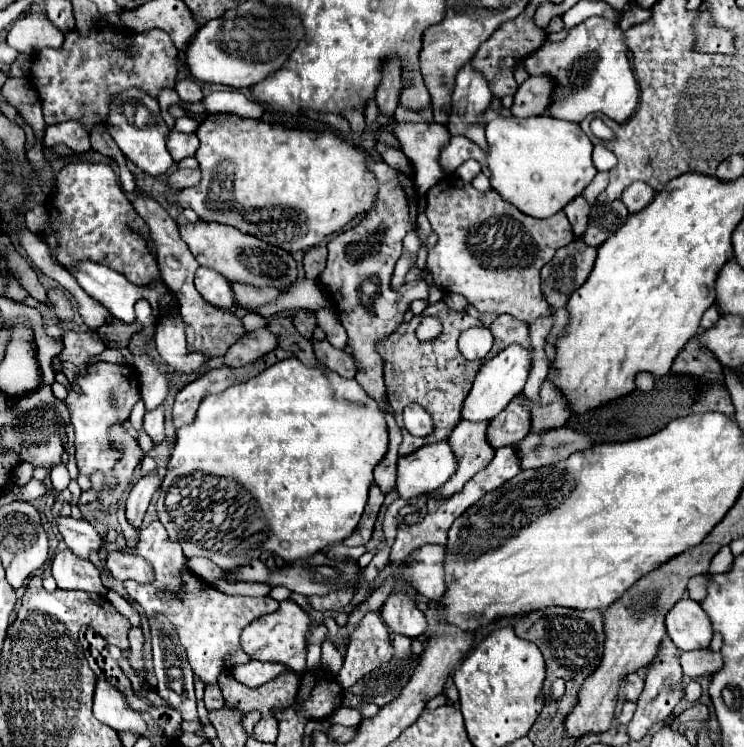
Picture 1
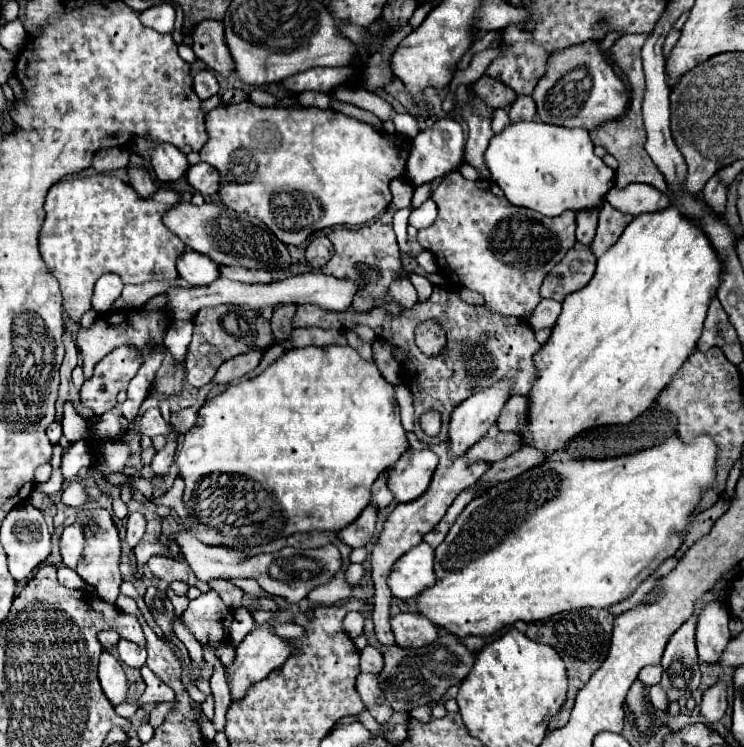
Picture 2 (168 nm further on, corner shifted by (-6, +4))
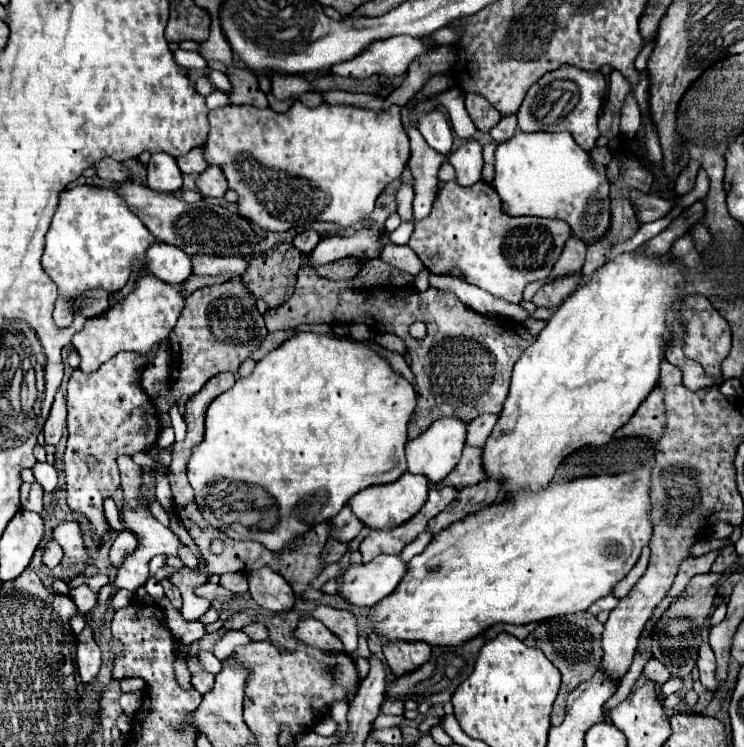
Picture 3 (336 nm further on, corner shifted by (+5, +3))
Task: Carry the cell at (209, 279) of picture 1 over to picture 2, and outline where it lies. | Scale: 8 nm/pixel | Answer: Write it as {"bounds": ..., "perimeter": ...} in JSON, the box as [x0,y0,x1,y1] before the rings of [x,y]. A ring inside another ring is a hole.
{"bounds":[177,251,219,285],"perimeter":[[[187,251],[177,261],[179,275],[189,281],[191,285],[211,285],[219,279],[219,265],[205,255],[199,255],[195,251]]]}

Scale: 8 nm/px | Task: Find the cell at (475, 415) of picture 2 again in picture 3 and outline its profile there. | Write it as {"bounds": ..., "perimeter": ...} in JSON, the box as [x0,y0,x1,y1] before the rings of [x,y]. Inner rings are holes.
{"bounds":[406,418,468,484],"perimeter":[[[440,418],[422,436],[410,440],[406,444],[408,472],[424,474],[432,484],[442,482],[448,476],[448,472],[452,472],[454,464],[460,460],[460,452],[466,440],[466,426],[468,424],[460,422],[460,418]]]}

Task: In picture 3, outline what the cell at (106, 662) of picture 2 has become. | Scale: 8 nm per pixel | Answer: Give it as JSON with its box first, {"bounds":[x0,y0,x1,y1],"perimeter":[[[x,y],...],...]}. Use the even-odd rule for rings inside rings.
{"bounds":[74,619,100,684],"perimeter":[[[86,619],[86,628],[76,636],[78,644],[76,644],[76,654],[74,654],[78,676],[84,684],[88,684],[100,670],[100,648],[94,642],[91,620]]]}

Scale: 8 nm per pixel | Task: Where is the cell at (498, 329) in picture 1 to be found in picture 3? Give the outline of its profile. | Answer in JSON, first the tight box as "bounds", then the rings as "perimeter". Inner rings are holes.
{"bounds":[264,266,534,438],"perimeter":[[[302,266],[298,272],[298,284],[296,292],[290,300],[280,304],[278,308],[270,308],[264,314],[268,332],[274,330],[296,330],[302,324],[332,324],[332,322],[350,322],[350,320],[364,320],[368,322],[376,332],[390,332],[400,336],[406,346],[408,354],[412,358],[412,372],[416,376],[416,384],[420,388],[418,394],[418,406],[416,406],[416,420],[408,426],[408,436],[418,438],[424,434],[424,430],[430,428],[432,422],[436,422],[440,416],[452,416],[460,418],[464,422],[472,422],[480,414],[500,414],[502,404],[508,396],[510,388],[510,374],[512,366],[520,358],[520,354],[534,342],[530,332],[524,328],[524,324],[514,320],[504,320],[502,316],[480,316],[466,304],[458,300],[456,294],[448,290],[436,290],[428,288],[426,292],[416,292],[412,288],[396,288],[396,286],[378,286],[378,288],[354,288],[350,280],[324,280],[316,274],[312,266]],[[414,322],[424,322],[428,328],[428,334],[422,340],[414,340],[408,334],[408,326]]]}

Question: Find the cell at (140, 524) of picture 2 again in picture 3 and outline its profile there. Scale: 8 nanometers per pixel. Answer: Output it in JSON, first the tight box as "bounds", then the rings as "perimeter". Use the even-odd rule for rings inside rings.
{"bounds":[110,530,138,568],"perimeter":[[[128,530],[120,532],[116,536],[116,540],[112,542],[112,548],[110,548],[110,564],[114,568],[120,568],[122,562],[124,562],[124,558],[130,556],[130,554],[134,554],[136,546],[138,546],[138,540]]]}

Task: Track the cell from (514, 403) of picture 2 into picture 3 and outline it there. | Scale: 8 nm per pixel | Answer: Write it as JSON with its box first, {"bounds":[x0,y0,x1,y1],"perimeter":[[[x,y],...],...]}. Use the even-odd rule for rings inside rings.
{"bounds":[466,414,498,448],"perimeter":[[[480,414],[476,420],[472,420],[468,426],[468,432],[466,432],[466,444],[482,448],[482,444],[486,444],[486,440],[488,440],[496,420],[498,420],[496,414]]]}

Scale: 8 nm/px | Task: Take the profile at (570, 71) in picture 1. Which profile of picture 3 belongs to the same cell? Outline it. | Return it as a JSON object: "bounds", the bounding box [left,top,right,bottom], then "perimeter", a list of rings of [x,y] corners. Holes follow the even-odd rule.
{"bounds":[516,66,606,150],"perimeter":[[[560,66],[554,72],[544,74],[526,94],[516,118],[522,132],[570,132],[574,140],[584,148],[592,150],[598,132],[598,112],[606,96],[606,78],[598,72],[584,72],[572,66]]]}

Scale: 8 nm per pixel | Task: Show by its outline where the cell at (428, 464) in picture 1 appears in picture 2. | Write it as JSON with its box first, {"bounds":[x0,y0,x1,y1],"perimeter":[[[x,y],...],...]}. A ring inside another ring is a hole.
{"bounds":[389,449,439,503],"perimeter":[[[407,449],[389,473],[389,489],[393,491],[395,501],[409,503],[423,495],[437,463],[439,457],[431,449]]]}

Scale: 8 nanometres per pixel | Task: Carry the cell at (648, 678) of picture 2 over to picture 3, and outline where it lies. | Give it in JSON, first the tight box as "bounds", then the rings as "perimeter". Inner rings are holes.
{"bounds":[644,658,670,684],"perimeter":[[[650,658],[650,660],[646,662],[646,666],[644,666],[644,674],[646,674],[650,680],[654,680],[656,684],[664,684],[664,682],[670,678],[670,670],[668,670],[668,666],[664,666],[662,662],[658,662],[656,658]]]}

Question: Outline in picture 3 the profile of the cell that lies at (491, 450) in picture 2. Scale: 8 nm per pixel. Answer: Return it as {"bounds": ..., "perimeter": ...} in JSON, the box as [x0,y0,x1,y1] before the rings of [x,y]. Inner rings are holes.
{"bounds":[440,446,484,490],"perimeter":[[[464,446],[462,458],[456,464],[456,468],[442,480],[440,486],[452,486],[456,490],[478,484],[480,480],[484,480],[484,468],[482,468],[482,448],[472,448],[472,446]]]}

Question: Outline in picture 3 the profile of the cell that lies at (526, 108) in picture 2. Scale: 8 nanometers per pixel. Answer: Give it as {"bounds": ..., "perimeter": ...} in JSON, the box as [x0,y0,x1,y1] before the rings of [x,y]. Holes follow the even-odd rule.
{"bounds":[490,116,518,144],"perimeter":[[[506,116],[506,118],[502,118],[502,120],[490,130],[490,134],[492,134],[492,138],[500,144],[500,142],[510,140],[510,138],[516,134],[516,128],[518,128],[516,118],[514,118],[514,116]]]}

